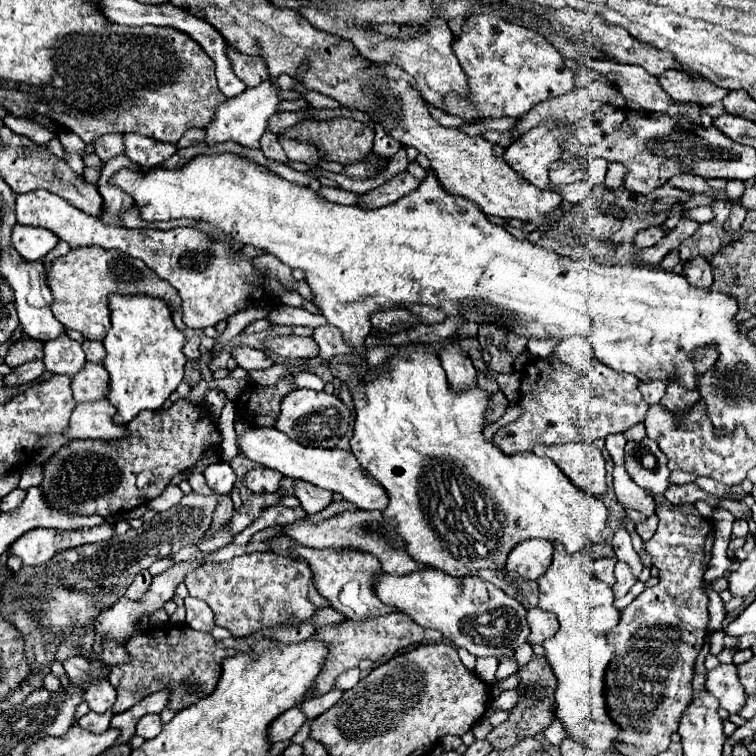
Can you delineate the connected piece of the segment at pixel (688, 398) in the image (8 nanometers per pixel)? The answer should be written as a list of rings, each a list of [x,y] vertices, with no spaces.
[[[674,378],[674,380],[668,384],[668,390],[666,390],[666,394],[662,396],[660,404],[664,404],[668,410],[674,410],[674,412],[678,412],[678,410],[684,410],[684,412],[686,412],[686,408],[690,408],[698,398],[700,398],[700,392],[698,392],[698,390],[686,390],[686,388],[680,386],[680,384],[676,382],[676,378]]]

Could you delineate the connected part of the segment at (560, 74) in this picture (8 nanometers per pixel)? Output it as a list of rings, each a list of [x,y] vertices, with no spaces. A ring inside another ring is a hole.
[[[474,14],[468,16],[462,28],[462,34],[454,38],[452,50],[468,78],[468,96],[456,96],[448,94],[442,100],[442,110],[462,118],[466,124],[486,120],[486,118],[520,118],[528,110],[532,110],[538,102],[568,94],[574,88],[574,76],[572,72],[564,66],[564,58],[558,54],[558,50],[540,34],[532,32],[528,28],[522,28],[518,24],[506,24],[498,16],[484,16],[484,14]]]

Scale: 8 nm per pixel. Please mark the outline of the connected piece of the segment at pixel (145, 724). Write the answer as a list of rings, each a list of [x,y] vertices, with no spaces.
[[[146,714],[146,716],[142,716],[138,726],[136,726],[136,734],[142,736],[144,740],[156,738],[160,734],[160,730],[162,730],[162,720],[160,720],[158,714]]]

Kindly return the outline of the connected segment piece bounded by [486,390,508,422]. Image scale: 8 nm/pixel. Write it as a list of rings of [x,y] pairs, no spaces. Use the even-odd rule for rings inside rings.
[[[498,390],[494,396],[492,396],[492,408],[490,408],[490,412],[488,412],[488,422],[494,422],[494,420],[498,420],[504,412],[506,412],[506,408],[508,408],[508,398],[504,396],[504,392],[502,390]]]

